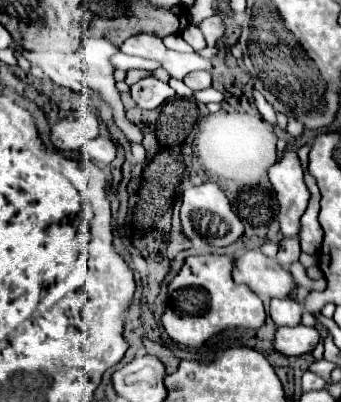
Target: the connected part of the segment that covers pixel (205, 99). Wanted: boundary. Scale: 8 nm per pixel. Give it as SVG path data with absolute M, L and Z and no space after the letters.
M213 87L201 91L195 91L193 96L196 100L205 104L212 102L220 103L220 100L222 100L222 94L220 94L218 90L214 90Z

